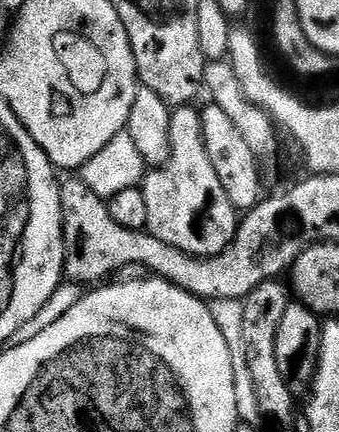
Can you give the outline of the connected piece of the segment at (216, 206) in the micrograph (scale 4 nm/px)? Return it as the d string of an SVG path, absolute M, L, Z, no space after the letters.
M194 106L176 107L171 112L171 157L163 167L148 170L143 176L141 190L149 208L147 230L157 241L173 245L190 255L208 259L230 245L239 228L240 216L225 188L217 179L217 169L209 161L201 114Z

